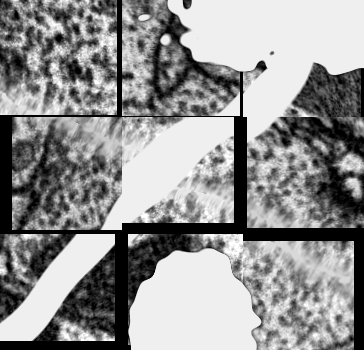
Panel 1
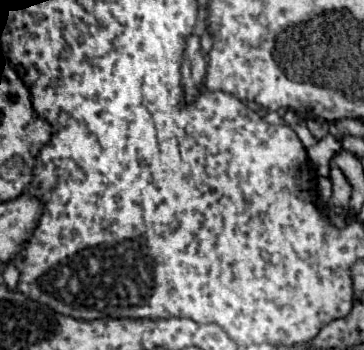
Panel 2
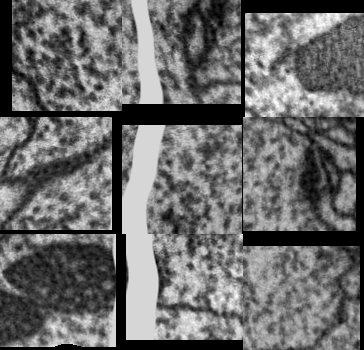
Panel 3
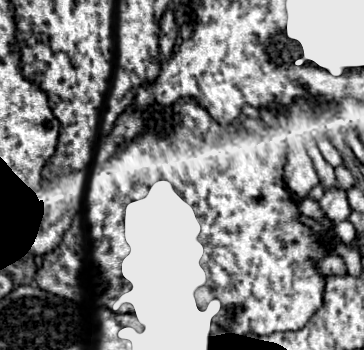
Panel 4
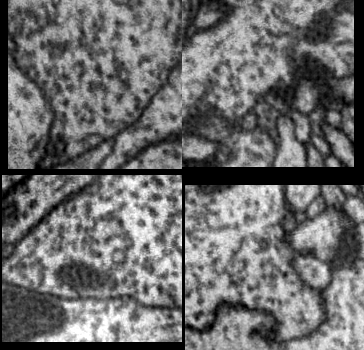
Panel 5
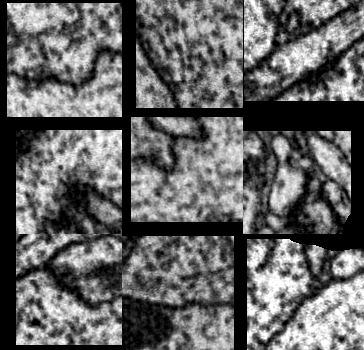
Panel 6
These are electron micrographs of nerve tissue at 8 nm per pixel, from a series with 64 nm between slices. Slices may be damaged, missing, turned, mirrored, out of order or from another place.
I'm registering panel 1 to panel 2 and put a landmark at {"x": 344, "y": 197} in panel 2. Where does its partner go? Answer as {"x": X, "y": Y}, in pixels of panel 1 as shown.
{"x": 356, "y": 203}

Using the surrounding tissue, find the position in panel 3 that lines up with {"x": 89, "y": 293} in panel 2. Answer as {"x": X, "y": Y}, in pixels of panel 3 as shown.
{"x": 64, "y": 287}

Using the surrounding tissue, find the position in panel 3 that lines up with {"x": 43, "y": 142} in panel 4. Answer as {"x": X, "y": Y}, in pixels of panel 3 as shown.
{"x": 14, "y": 135}

